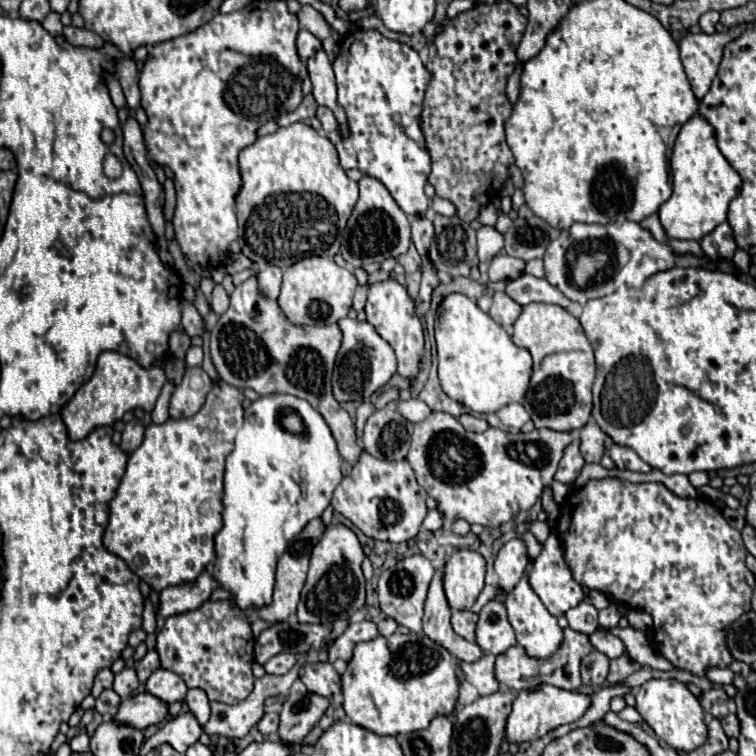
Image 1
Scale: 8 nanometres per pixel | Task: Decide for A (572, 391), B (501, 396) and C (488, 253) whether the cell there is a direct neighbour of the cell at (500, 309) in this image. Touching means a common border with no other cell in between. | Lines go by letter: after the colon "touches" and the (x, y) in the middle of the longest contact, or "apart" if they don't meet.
A: touches (518, 315)
B: touches (499, 323)
C: apart

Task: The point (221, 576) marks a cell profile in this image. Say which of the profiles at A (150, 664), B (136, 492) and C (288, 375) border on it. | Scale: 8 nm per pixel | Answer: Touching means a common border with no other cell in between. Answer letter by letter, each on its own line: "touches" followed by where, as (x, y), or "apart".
A: apart
B: touches (222, 495)
C: touches (317, 411)

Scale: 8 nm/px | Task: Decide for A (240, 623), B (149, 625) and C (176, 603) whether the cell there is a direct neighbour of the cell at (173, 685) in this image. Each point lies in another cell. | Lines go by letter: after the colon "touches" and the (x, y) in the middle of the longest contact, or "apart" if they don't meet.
A: touches (177, 675)
B: apart
C: apart

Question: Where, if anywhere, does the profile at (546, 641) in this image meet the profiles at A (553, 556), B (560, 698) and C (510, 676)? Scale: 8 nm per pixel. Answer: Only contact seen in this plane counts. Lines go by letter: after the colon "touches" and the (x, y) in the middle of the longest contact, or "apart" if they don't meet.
A: touches (539, 598)
B: apart
C: touches (536, 657)

